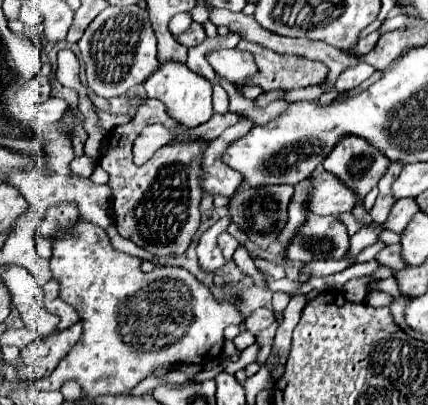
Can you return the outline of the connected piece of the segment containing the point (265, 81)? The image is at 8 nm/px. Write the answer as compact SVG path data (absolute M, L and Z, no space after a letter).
M240 41L238 49L246 49L254 55L260 73L250 79L248 85L260 85L264 91L308 87L322 83L328 75L328 67L320 61L298 55L280 55L248 41Z

